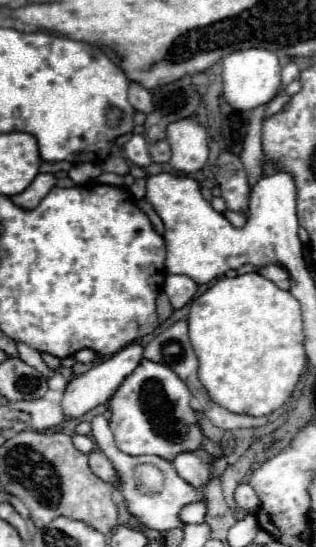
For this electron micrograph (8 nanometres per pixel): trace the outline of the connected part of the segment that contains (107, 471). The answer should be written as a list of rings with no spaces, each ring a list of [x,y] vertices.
[[[93,449],[91,453],[89,453],[89,467],[91,467],[91,471],[97,475],[97,477],[101,477],[103,481],[107,481],[107,483],[117,483],[117,477],[115,477],[115,471],[113,471],[113,465],[111,465],[111,461],[99,451],[99,449]]]

